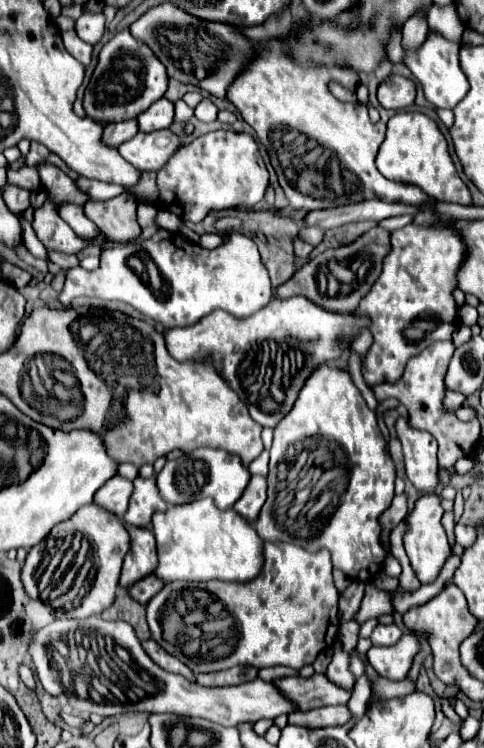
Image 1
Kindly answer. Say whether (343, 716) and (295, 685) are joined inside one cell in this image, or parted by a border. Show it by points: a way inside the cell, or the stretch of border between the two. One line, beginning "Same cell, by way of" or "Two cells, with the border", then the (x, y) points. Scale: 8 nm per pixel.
Two cells, with the border (297, 711), (308, 711), (329, 705), (346, 705)

